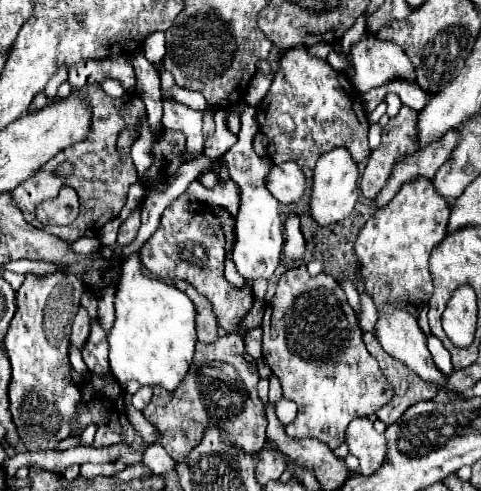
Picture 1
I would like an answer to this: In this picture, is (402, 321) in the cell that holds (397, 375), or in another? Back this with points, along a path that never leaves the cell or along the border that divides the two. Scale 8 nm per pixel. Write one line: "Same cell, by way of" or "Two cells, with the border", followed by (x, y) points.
Two cells, with the border (375, 332), (378, 342), (390, 356), (403, 362), (410, 370), (413, 370), (422, 378), (424, 382), (429, 382), (439, 389)

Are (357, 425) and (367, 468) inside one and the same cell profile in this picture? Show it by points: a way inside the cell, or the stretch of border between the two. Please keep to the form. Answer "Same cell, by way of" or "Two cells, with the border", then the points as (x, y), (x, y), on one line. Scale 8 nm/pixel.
Same cell, by way of (358, 447)

